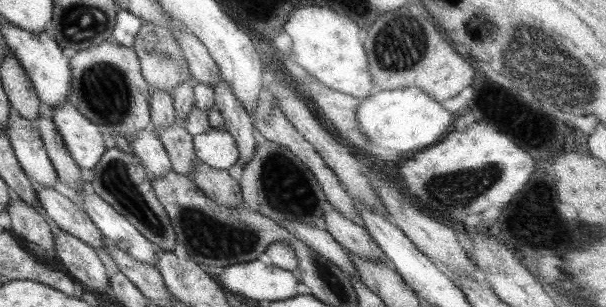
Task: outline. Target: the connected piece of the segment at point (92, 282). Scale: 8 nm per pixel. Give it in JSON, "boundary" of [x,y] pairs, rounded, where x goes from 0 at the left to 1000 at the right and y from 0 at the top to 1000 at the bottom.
{"boundary":[[[84,713],[81,733],[91,772],[92,844],[99,850],[101,873],[153,948],[180,948],[173,866],[160,834],[157,808],[134,785],[127,769],[97,746]]]}

